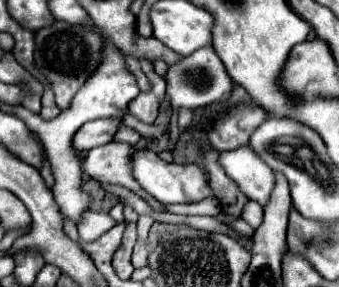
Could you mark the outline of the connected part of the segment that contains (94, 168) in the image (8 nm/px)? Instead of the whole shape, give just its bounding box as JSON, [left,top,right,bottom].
[84,142,166,212]

